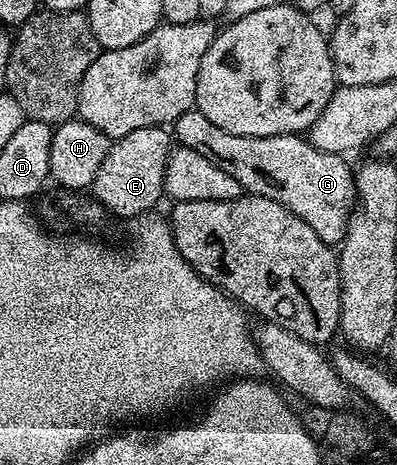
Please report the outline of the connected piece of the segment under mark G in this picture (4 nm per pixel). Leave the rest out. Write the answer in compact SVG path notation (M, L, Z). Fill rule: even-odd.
M196 109L179 116L171 124L171 131L180 146L195 149L211 165L219 165L223 173L235 177L242 192L279 201L279 205L291 209L295 217L307 221L319 233L323 242L337 245L345 238L349 216L358 200L355 171L345 164L346 156L323 153L300 134L251 137L227 133Z

